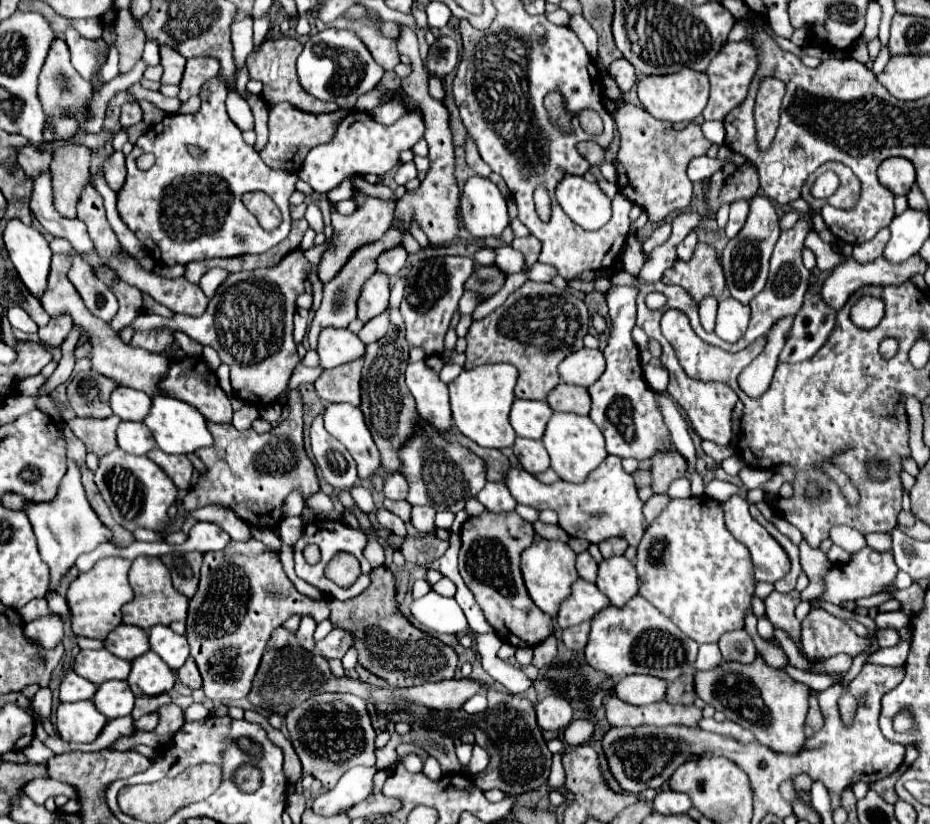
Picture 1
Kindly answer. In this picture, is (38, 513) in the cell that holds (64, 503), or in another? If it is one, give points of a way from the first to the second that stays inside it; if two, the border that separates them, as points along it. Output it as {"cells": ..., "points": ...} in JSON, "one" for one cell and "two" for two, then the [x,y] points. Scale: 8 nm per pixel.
{"cells":"one","points":[[51,510]]}

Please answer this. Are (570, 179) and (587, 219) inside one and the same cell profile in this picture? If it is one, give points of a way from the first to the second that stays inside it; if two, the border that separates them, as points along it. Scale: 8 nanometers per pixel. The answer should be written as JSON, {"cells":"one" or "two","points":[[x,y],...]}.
{"cells":"one","points":[[564,200],[586,219]]}

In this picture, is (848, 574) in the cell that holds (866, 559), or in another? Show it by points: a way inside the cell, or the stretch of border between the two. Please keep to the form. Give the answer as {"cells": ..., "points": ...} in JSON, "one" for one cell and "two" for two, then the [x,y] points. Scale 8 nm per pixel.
{"cells":"one","points":[[857,566]]}

